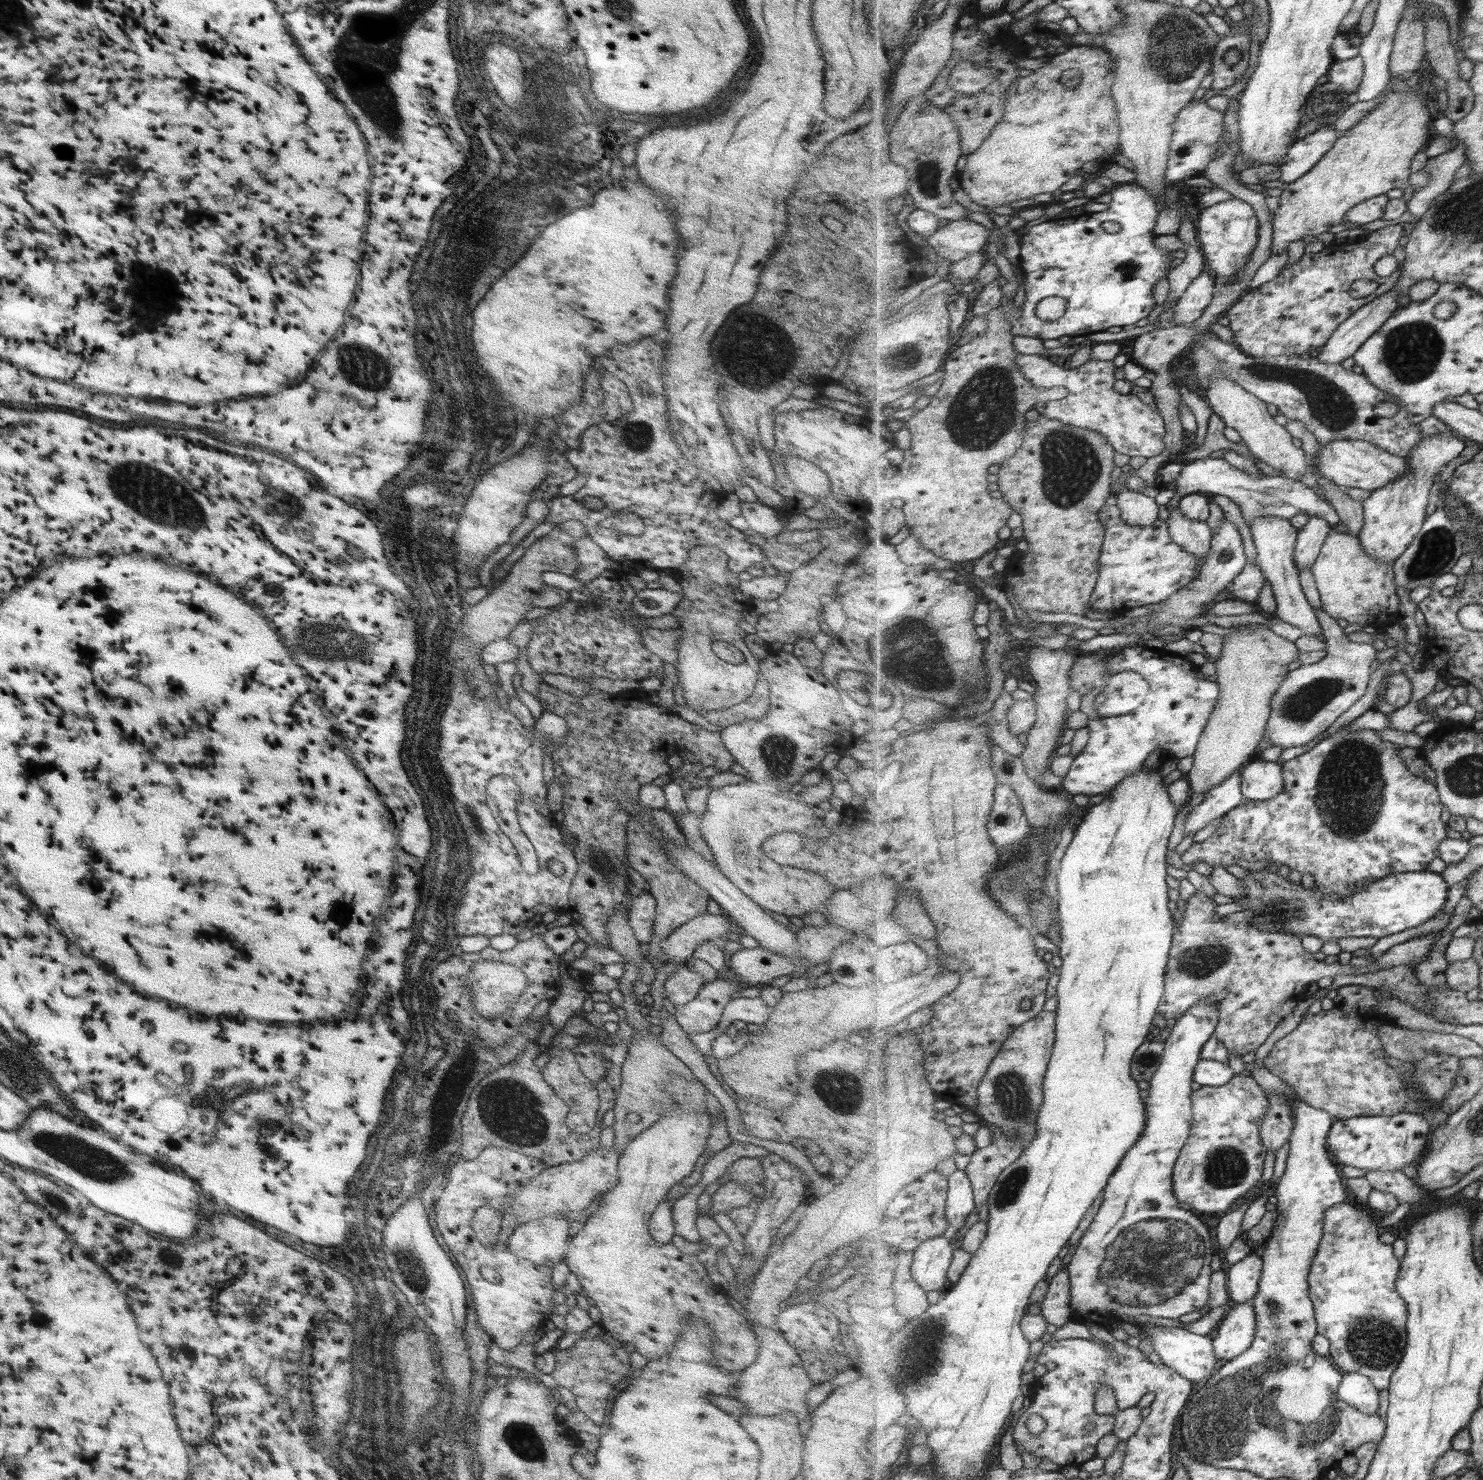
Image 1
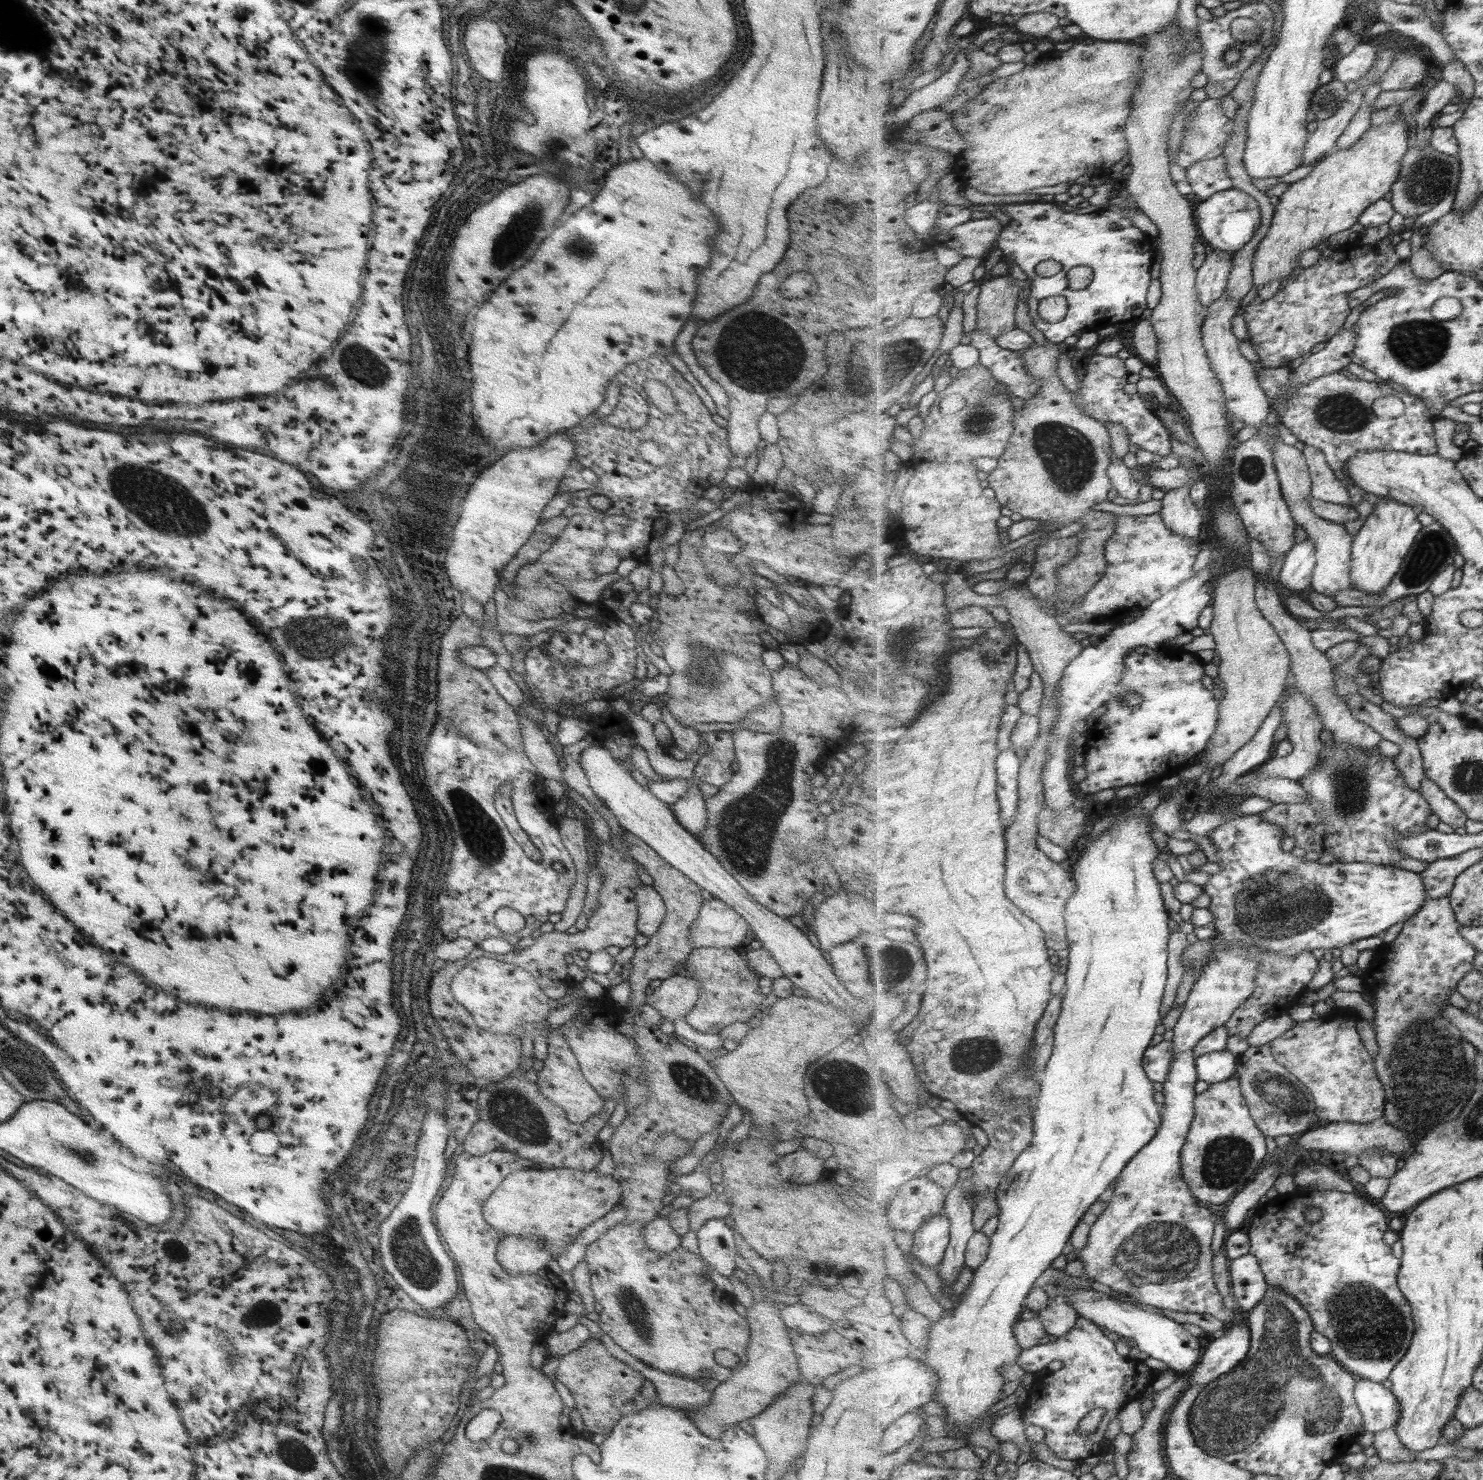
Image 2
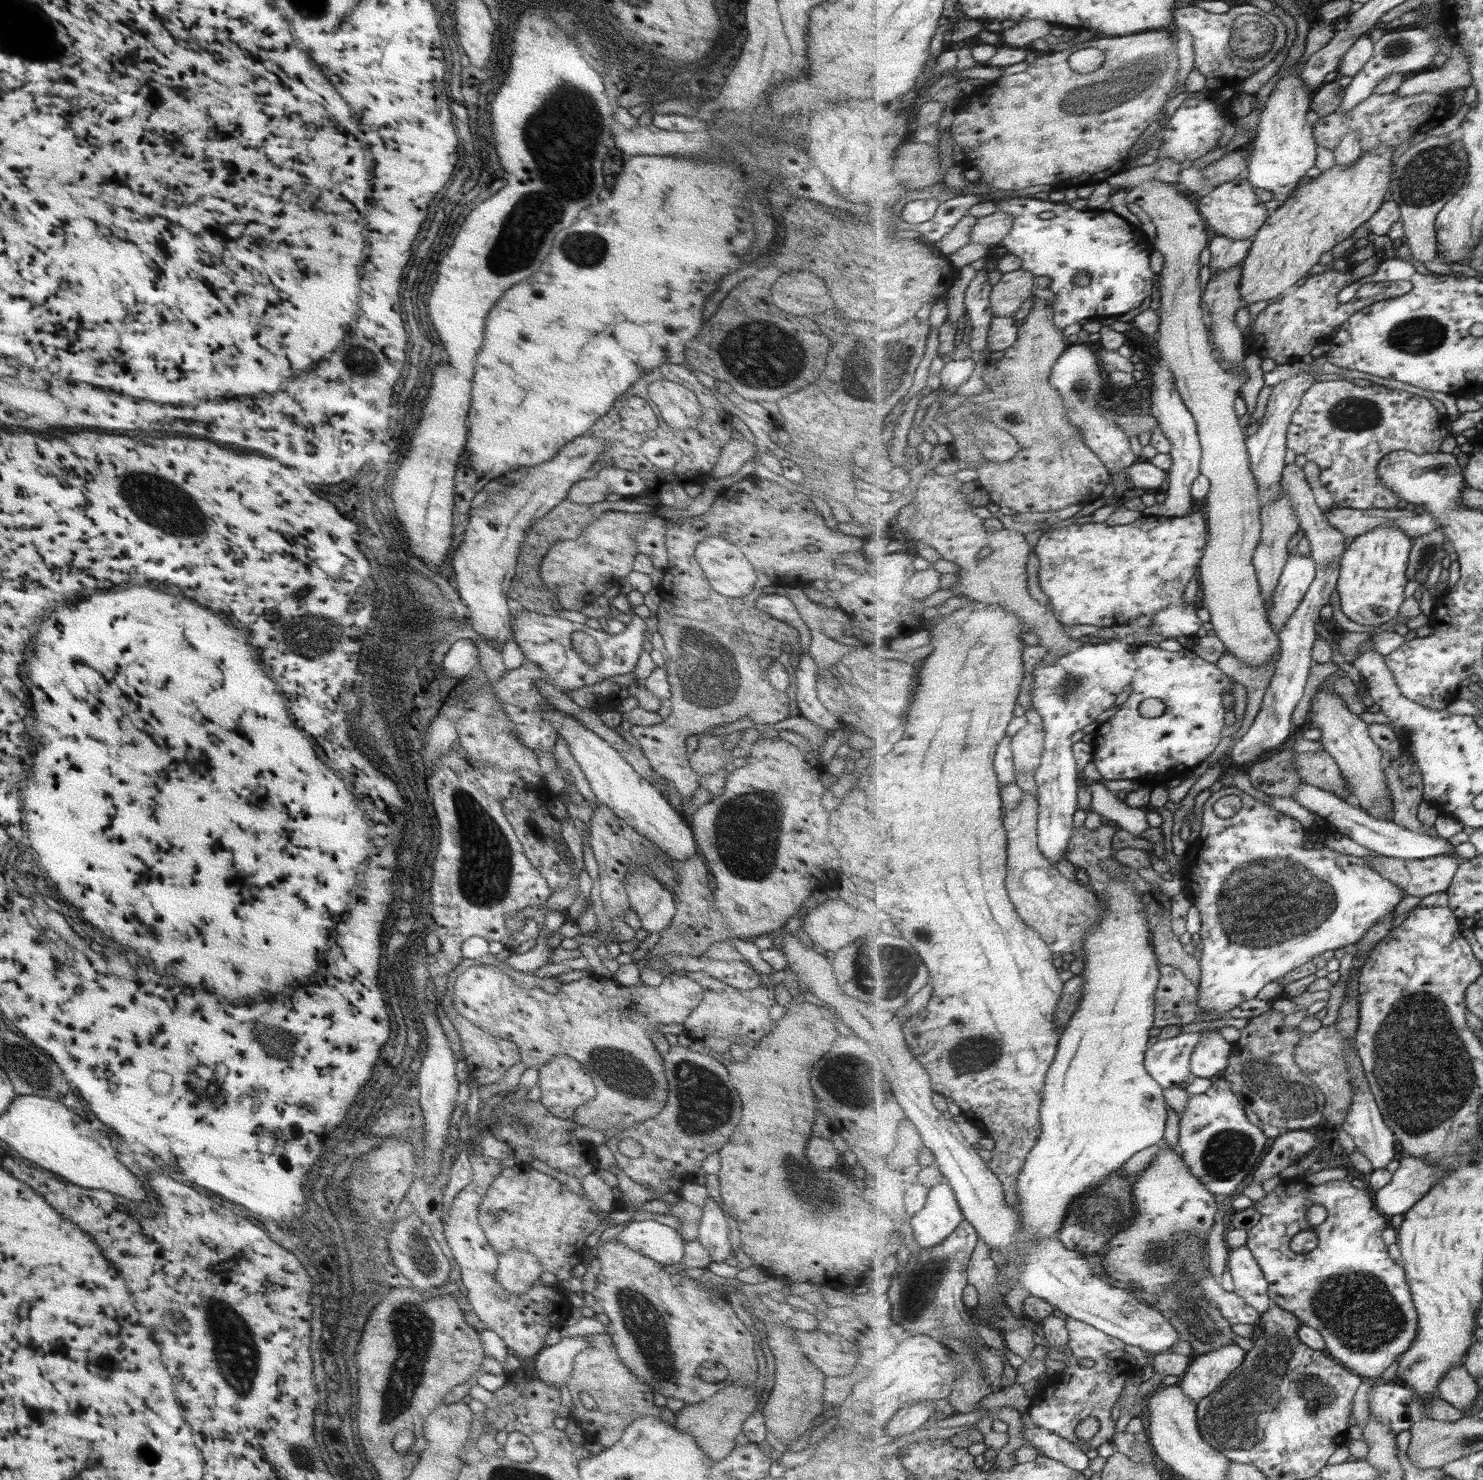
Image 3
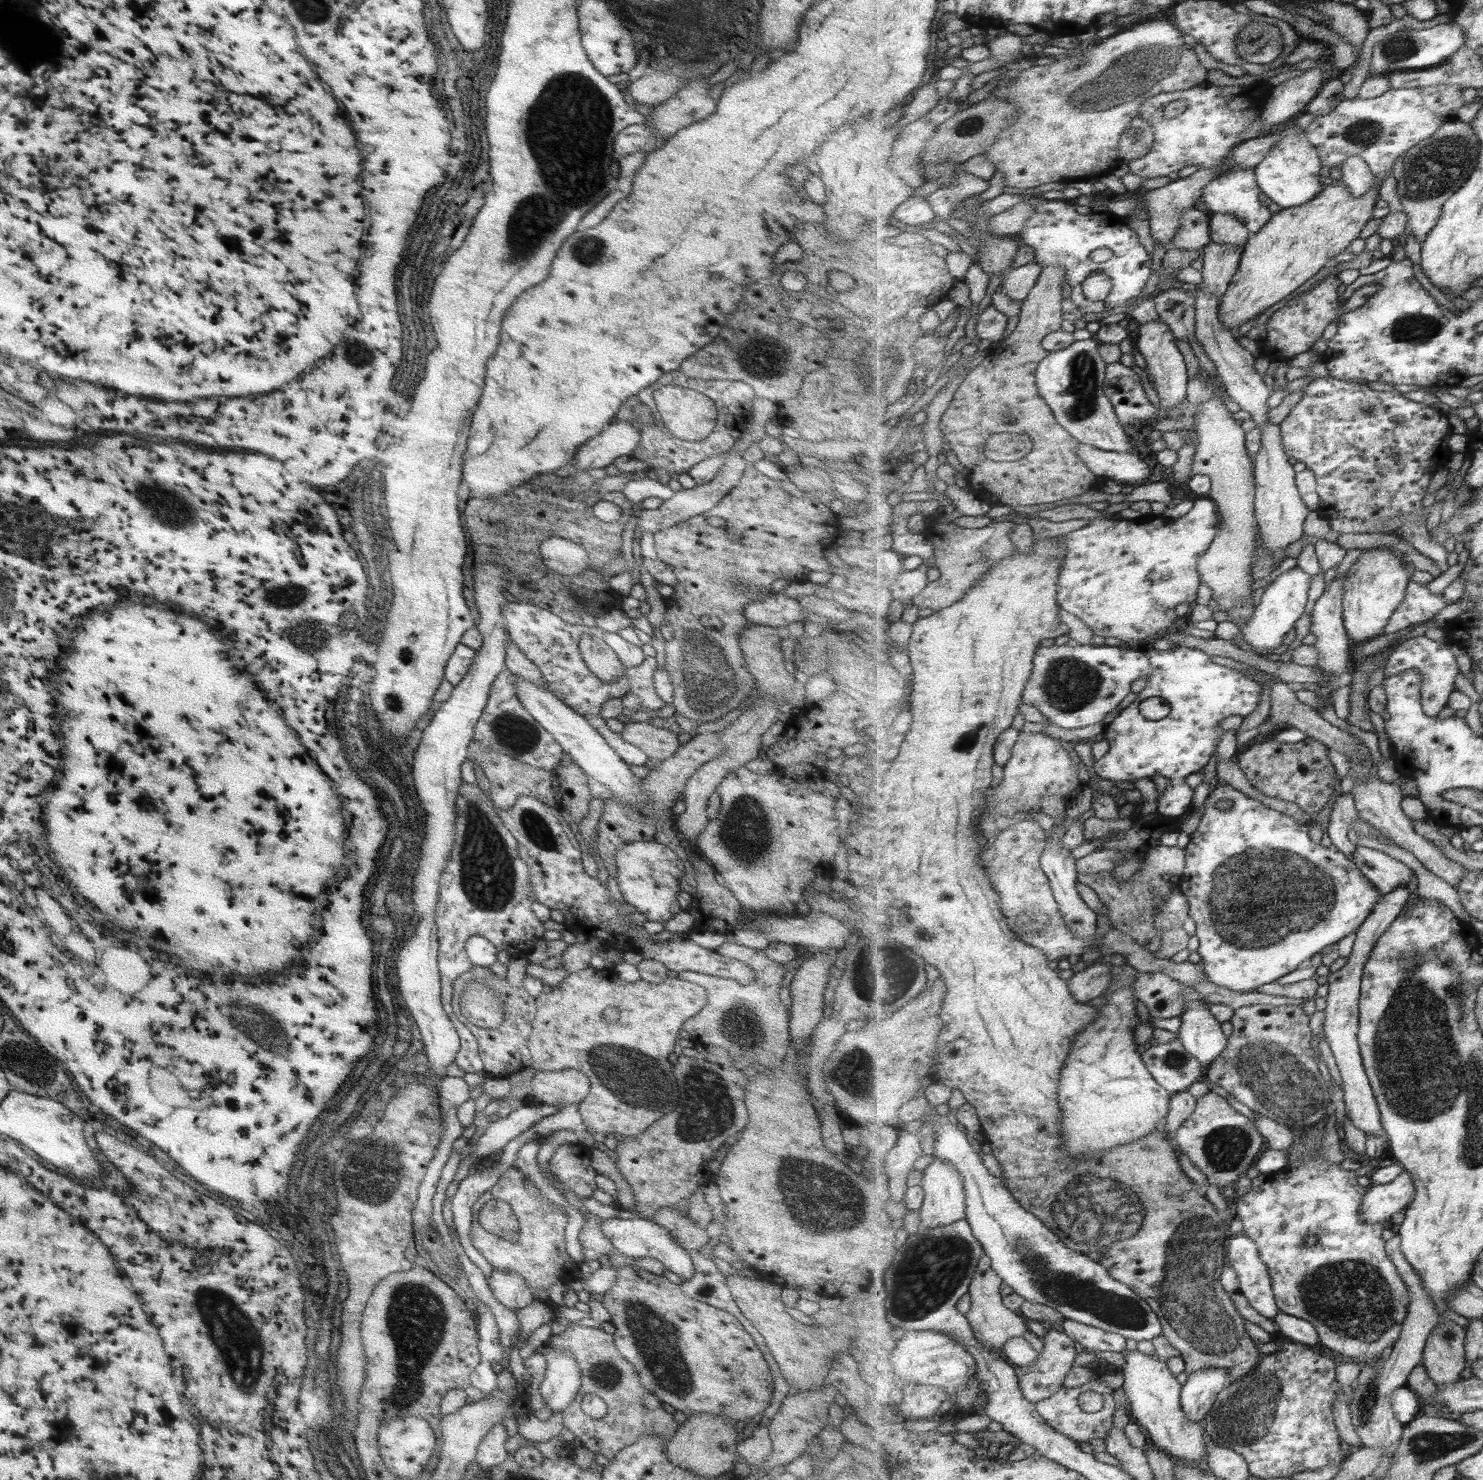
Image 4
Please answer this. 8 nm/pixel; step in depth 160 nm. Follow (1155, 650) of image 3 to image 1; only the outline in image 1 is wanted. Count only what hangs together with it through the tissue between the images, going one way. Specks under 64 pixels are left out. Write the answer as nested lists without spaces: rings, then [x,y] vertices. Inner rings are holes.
[[[1137,644],[1135,647],[1124,647],[1118,654],[1114,654],[1110,657],[1108,662],[1106,662],[1106,671],[1107,674],[1106,679],[1109,679],[1110,676],[1113,676],[1117,673],[1127,672],[1128,669],[1131,669],[1132,672],[1140,673],[1145,680],[1150,683],[1151,689],[1150,693],[1148,694],[1147,700],[1135,711],[1129,714],[1124,714],[1121,716],[1114,716],[1114,717],[1104,717],[1102,714],[1099,714],[1099,711],[1095,708],[1095,701],[1097,698],[1098,690],[1095,689],[1094,693],[1089,693],[1087,696],[1081,698],[1081,705],[1080,710],[1089,716],[1089,721],[1086,724],[1087,729],[1089,730],[1089,739],[1087,744],[1084,746],[1082,751],[1074,758],[1073,763],[1069,771],[1067,772],[1066,777],[1063,781],[1063,788],[1065,791],[1068,791],[1071,794],[1085,794],[1085,795],[1095,795],[1095,794],[1103,794],[1103,792],[1110,792],[1116,786],[1119,786],[1126,778],[1137,774],[1143,766],[1145,766],[1145,762],[1147,762],[1147,758],[1153,754],[1153,752],[1157,752],[1159,750],[1161,759],[1165,758],[1187,758],[1187,756],[1193,757],[1195,752],[1198,749],[1198,744],[1202,736],[1204,735],[1204,730],[1208,726],[1211,716],[1213,712],[1216,710],[1216,704],[1219,702],[1220,698],[1220,685],[1216,681],[1212,681],[1211,679],[1207,678],[1206,680],[1197,680],[1197,676],[1195,676],[1195,672],[1197,672],[1197,666],[1192,664],[1189,661],[1189,658],[1179,658],[1179,655],[1173,656],[1159,656],[1159,654],[1146,654],[1143,652],[1142,644]]]

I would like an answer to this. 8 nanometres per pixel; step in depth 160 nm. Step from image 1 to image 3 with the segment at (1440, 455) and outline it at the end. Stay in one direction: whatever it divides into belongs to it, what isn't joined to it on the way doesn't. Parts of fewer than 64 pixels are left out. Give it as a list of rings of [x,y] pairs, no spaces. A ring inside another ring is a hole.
[[[1396,526],[1376,528],[1353,540],[1341,562],[1340,580],[1336,590],[1340,595],[1344,615],[1363,626],[1379,626],[1399,617],[1405,603],[1405,586],[1409,582],[1408,563],[1414,540]]]

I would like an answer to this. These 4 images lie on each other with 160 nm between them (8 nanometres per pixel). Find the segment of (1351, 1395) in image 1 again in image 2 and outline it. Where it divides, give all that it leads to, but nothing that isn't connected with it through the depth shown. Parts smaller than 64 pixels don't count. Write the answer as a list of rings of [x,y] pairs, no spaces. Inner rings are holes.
[[[1359,1378],[1354,1393],[1364,1416],[1364,1430],[1375,1433],[1398,1426],[1401,1403],[1391,1389],[1382,1383]]]

